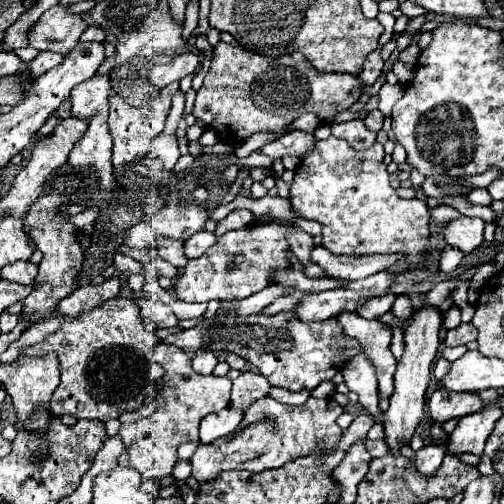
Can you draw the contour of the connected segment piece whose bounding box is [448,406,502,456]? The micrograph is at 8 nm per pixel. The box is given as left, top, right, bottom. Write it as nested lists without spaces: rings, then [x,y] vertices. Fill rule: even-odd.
[[[482,408],[470,416],[462,416],[450,434],[450,446],[448,452],[472,452],[476,456],[482,454],[484,444],[494,428],[494,422],[502,416],[500,408]]]

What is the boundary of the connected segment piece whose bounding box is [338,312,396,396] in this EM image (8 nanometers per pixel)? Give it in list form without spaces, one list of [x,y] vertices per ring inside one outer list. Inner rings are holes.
[[[342,312],[338,320],[344,328],[344,334],[356,338],[364,346],[366,356],[376,366],[380,396],[390,396],[396,372],[396,358],[390,352],[392,328],[380,320],[366,320],[356,312]]]

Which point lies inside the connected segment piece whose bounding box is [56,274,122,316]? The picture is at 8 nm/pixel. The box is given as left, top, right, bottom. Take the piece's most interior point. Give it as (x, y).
(88, 297)

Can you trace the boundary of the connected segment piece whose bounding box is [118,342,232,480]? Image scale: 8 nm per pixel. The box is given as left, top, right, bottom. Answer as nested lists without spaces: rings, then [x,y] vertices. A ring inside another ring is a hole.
[[[160,342],[154,348],[154,362],[166,368],[164,382],[166,386],[156,396],[156,410],[152,416],[142,418],[138,422],[122,424],[120,436],[128,444],[124,454],[118,458],[120,466],[130,466],[140,472],[144,480],[156,480],[160,476],[168,476],[172,466],[176,464],[176,448],[182,442],[196,442],[198,440],[198,426],[200,420],[210,412],[220,412],[230,404],[230,386],[228,378],[216,376],[200,376],[190,366],[190,356],[184,354],[178,346]]]

